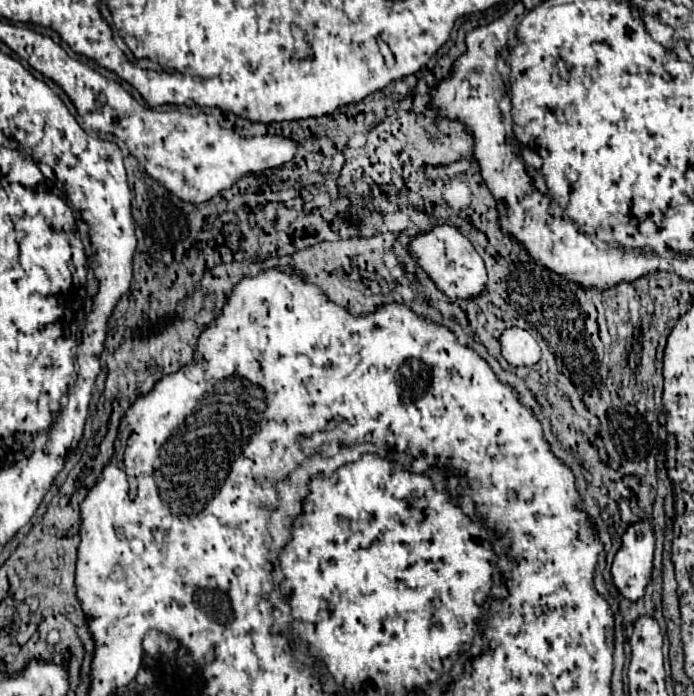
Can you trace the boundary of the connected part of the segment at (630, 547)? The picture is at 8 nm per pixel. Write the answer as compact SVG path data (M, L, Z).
M646 519L630 525L622 535L622 549L616 553L612 563L614 585L630 601L636 601L644 595L652 573L652 553L652 521Z

